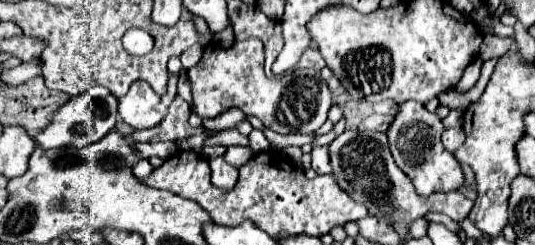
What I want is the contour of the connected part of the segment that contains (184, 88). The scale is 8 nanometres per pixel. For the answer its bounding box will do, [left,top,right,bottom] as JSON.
[177,68,192,107]

